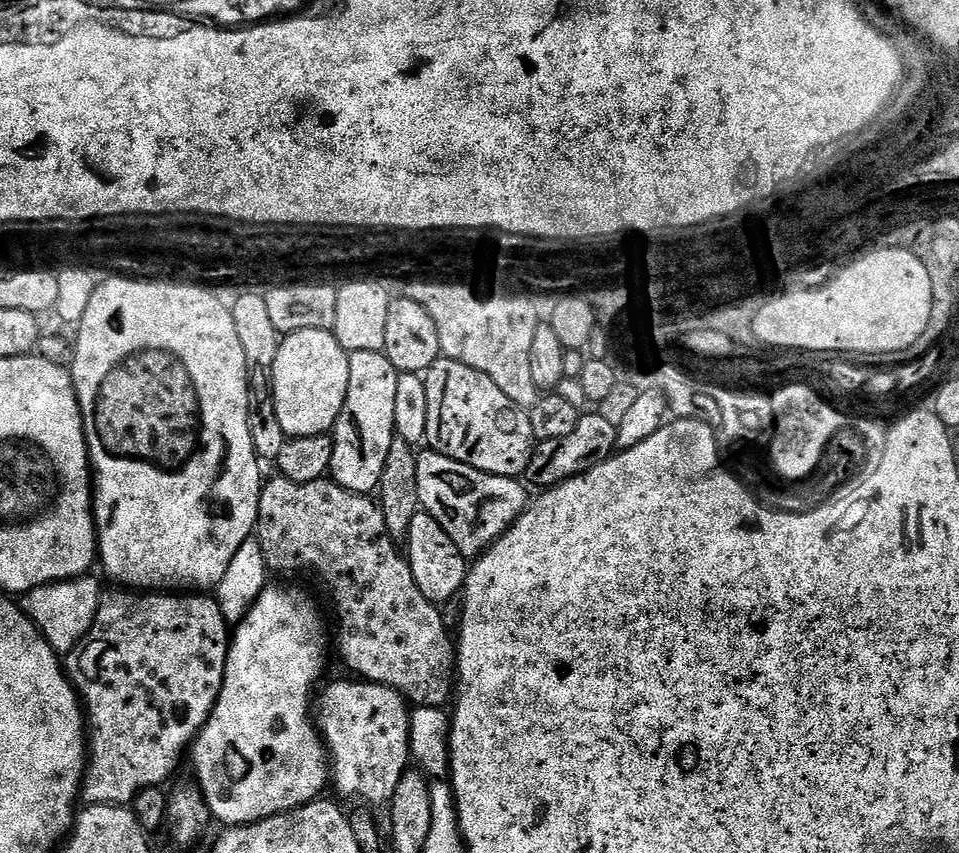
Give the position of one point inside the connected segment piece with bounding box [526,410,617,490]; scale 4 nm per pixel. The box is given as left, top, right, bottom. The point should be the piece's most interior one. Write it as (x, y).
(553, 461)

